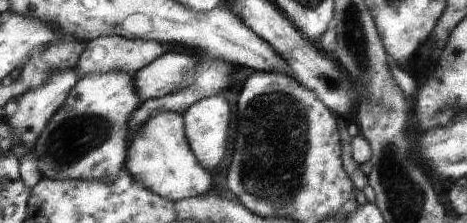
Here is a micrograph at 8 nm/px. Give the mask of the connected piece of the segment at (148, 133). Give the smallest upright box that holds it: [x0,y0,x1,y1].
[125,111,211,202]

